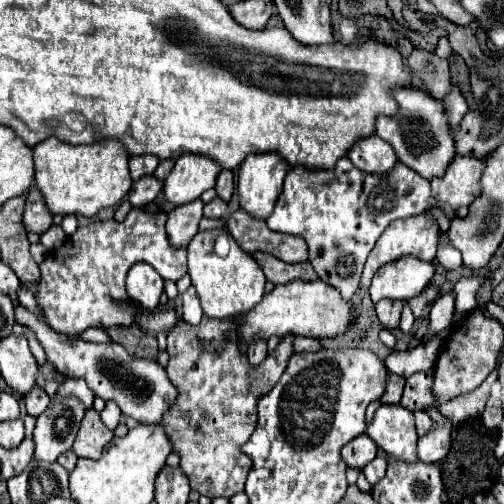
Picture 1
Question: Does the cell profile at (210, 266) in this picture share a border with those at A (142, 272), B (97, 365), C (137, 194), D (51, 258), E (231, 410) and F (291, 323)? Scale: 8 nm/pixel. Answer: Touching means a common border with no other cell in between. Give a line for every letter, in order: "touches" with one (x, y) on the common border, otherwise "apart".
A: apart
B: apart
C: apart
D: touches (186, 258)
E: touches (219, 318)
F: touches (257, 304)

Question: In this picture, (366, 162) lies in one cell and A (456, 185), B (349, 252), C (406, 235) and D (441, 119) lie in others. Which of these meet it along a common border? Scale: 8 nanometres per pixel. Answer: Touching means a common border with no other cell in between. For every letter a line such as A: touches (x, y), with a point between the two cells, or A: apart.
A: apart
B: touches (367, 170)
C: apart
D: touches (389, 145)

